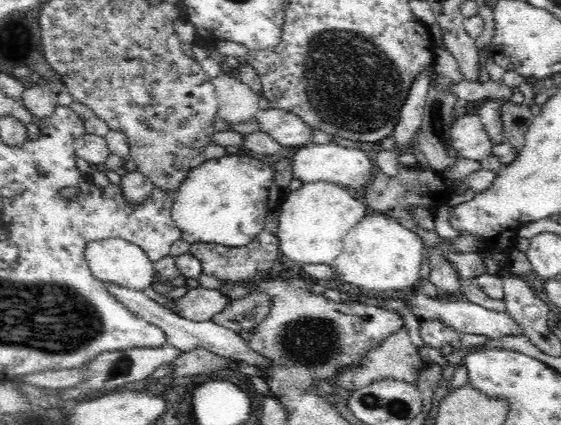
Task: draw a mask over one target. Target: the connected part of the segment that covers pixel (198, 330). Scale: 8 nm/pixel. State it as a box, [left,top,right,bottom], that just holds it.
[104,282,269,371]

